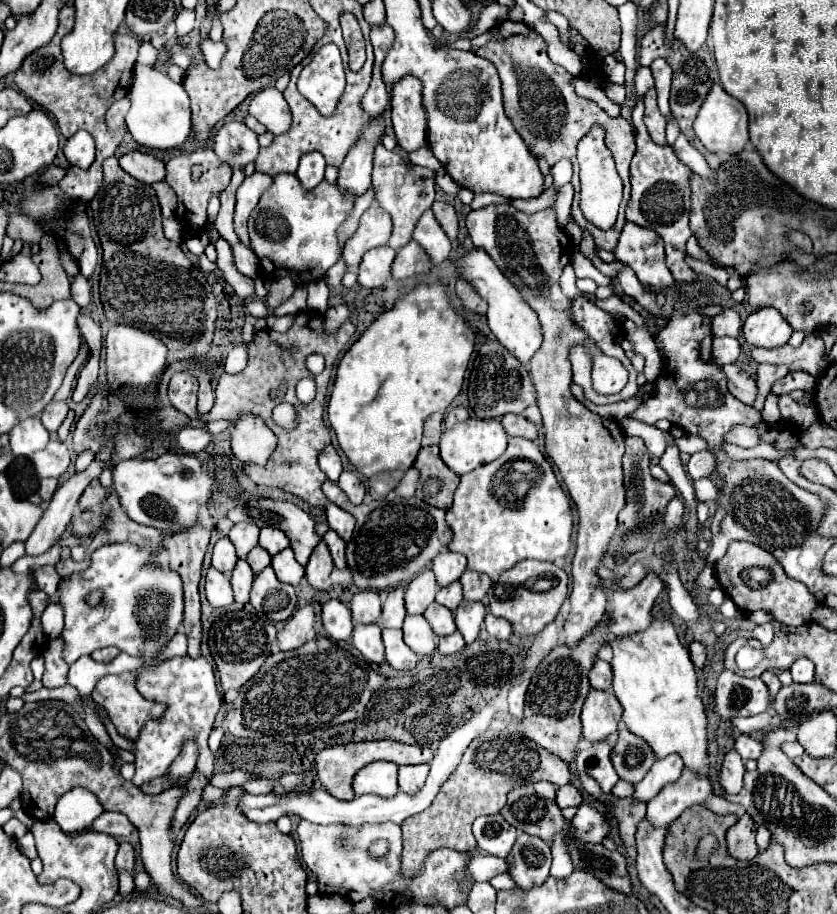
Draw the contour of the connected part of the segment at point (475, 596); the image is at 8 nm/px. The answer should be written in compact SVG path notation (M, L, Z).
M465 570L461 576L461 584L463 584L463 596L467 600L483 600L483 596L491 586L491 578L483 576L481 572Z

